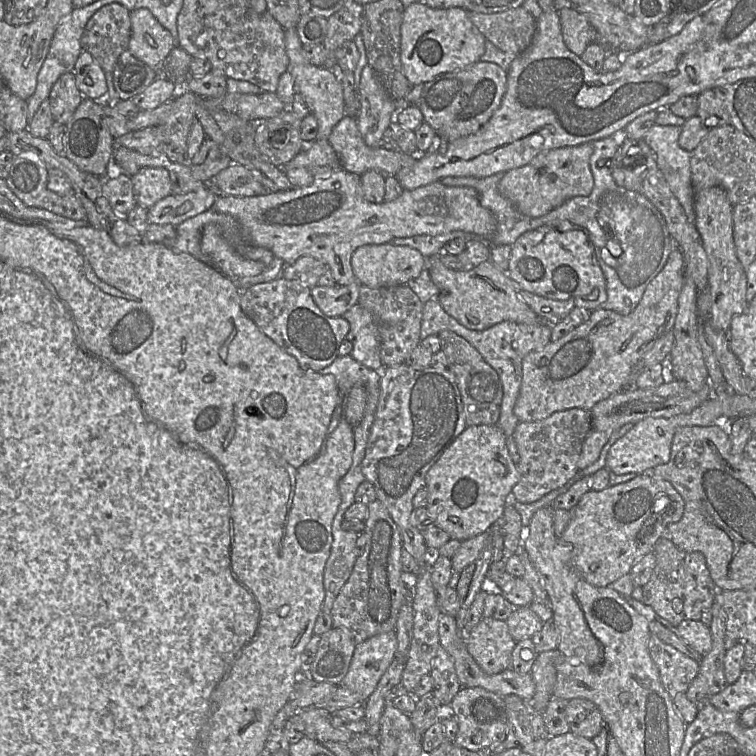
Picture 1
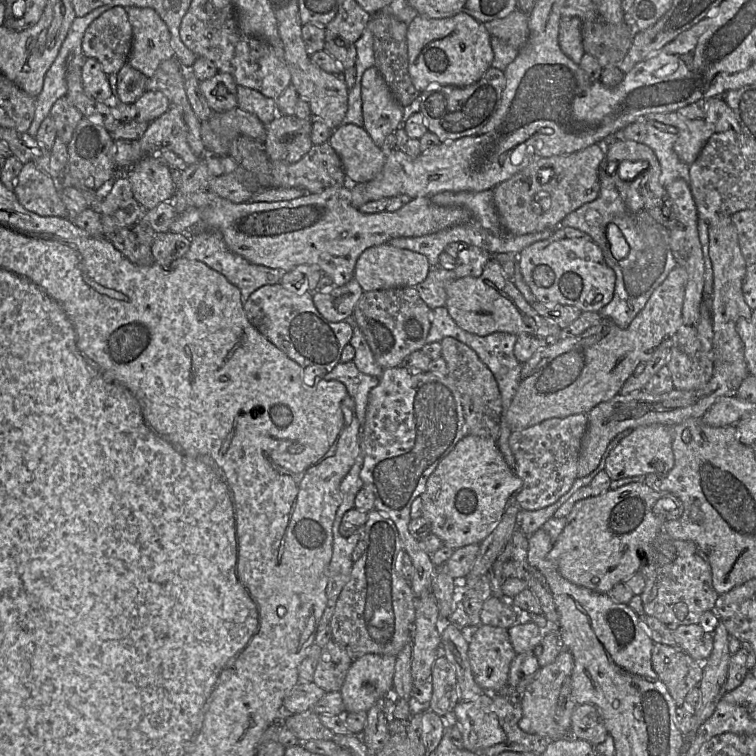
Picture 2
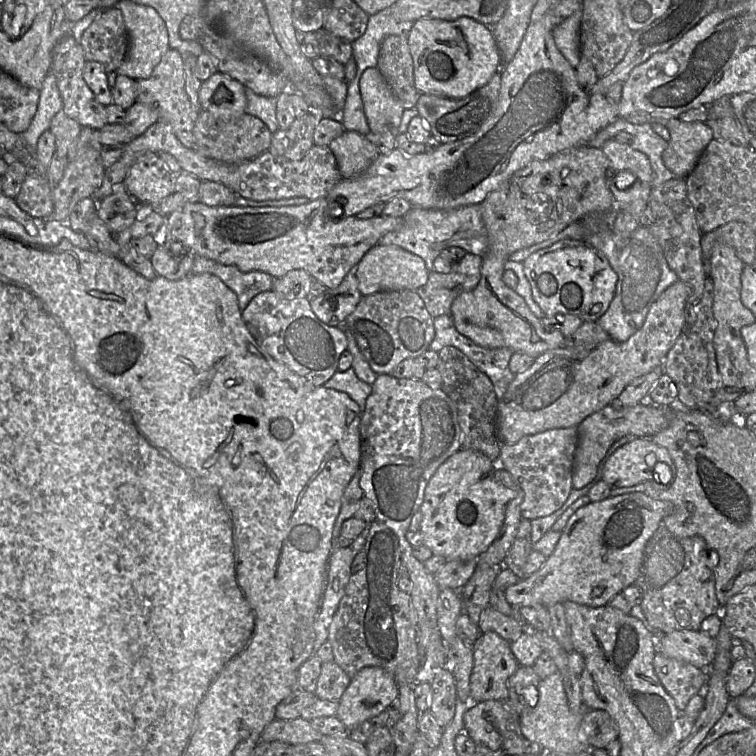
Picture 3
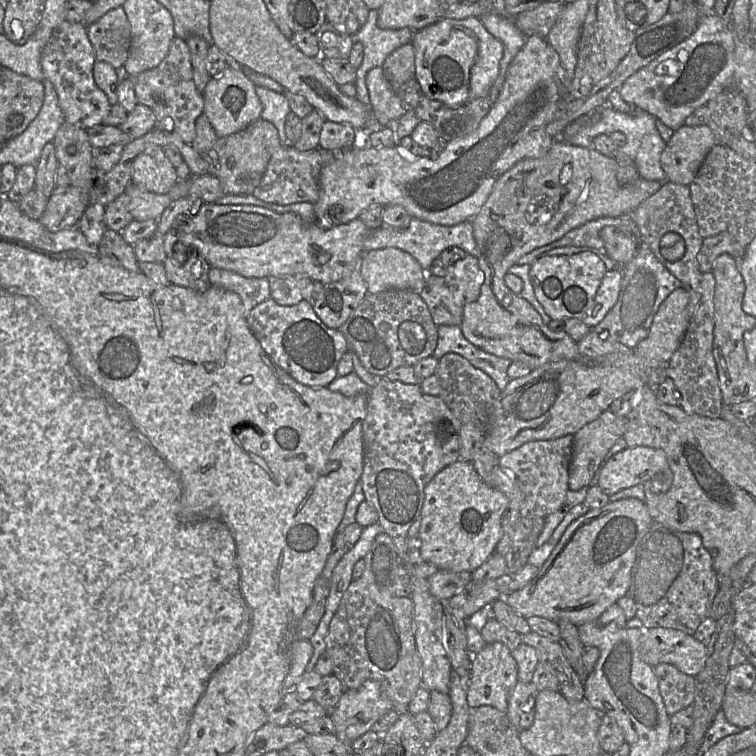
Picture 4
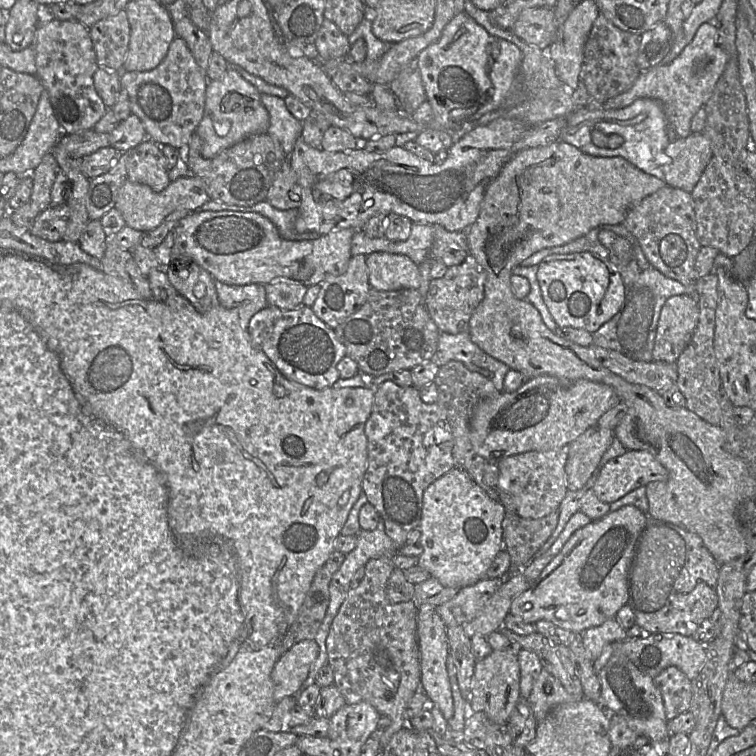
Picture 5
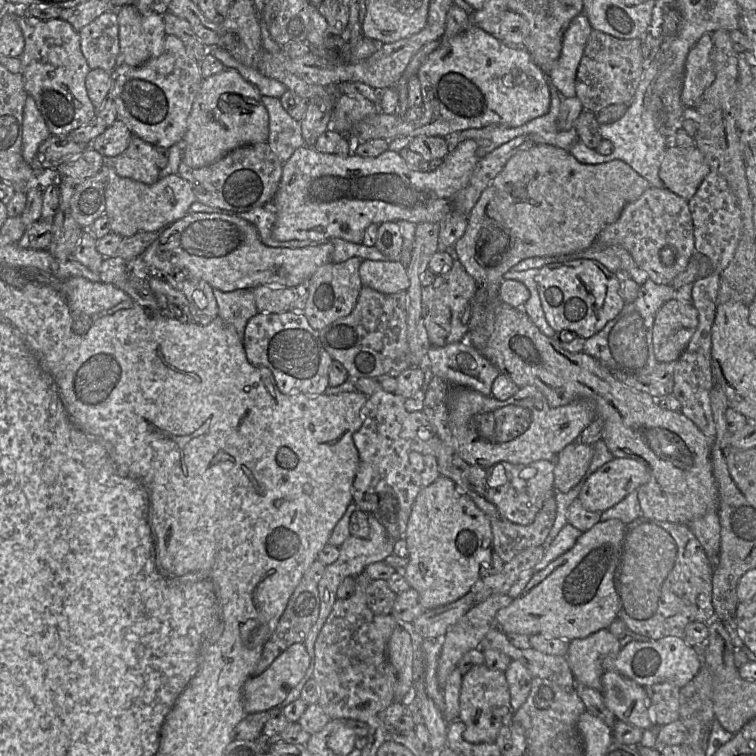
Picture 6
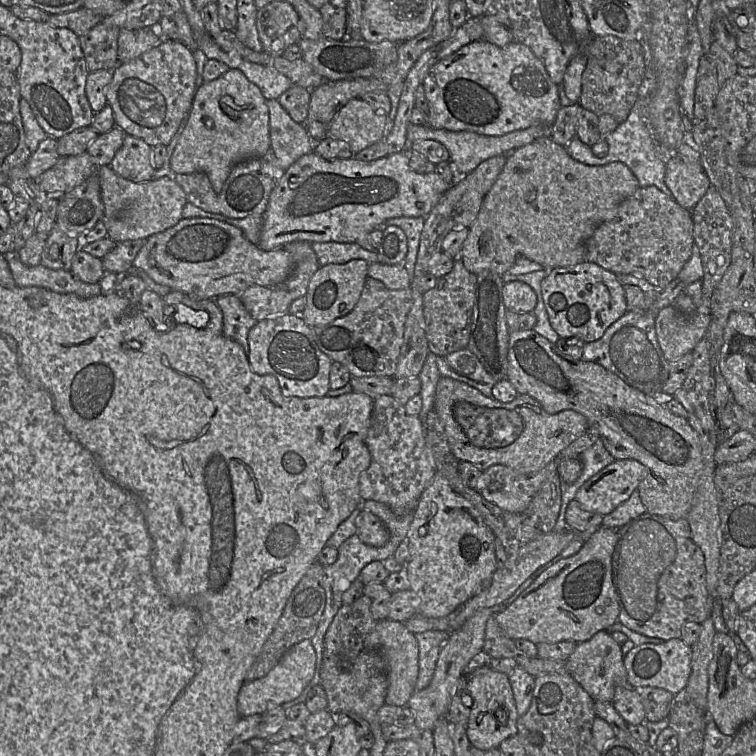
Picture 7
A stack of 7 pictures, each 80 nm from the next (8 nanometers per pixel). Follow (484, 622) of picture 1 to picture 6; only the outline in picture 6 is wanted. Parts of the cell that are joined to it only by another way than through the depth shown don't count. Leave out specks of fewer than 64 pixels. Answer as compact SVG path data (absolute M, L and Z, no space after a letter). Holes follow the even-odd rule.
M481 664L464 675L460 694L460 720L466 725L464 738L467 742L495 742L501 729L512 723L514 713L505 672Z

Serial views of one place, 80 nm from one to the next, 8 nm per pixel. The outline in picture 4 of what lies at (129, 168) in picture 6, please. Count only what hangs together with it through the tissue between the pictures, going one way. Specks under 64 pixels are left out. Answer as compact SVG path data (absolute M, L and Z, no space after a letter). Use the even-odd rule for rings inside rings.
M151 145L132 164L131 184L155 194L166 194L179 181L176 168L162 147Z

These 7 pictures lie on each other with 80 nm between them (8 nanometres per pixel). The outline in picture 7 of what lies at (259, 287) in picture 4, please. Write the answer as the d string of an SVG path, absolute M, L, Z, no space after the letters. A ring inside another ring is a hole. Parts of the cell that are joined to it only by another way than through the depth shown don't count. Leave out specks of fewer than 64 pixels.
M221 295L215 300L223 313L223 334L239 343L248 356L248 334L257 321L247 311L239 295Z

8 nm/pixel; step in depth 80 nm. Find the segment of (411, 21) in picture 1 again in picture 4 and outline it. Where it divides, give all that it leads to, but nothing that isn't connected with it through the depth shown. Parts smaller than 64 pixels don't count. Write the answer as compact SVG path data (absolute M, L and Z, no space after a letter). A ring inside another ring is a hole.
M477 17L442 18L416 32L412 39L416 78L423 94L450 108L486 96L499 75L504 46Z

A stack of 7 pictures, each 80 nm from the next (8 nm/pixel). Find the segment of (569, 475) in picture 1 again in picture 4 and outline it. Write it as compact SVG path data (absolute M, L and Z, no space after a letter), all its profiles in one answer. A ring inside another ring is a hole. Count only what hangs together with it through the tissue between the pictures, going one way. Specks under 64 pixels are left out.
M574 435L554 440L531 441L499 457L499 466L508 471L524 494L520 515L545 518L562 508L569 490L569 465Z

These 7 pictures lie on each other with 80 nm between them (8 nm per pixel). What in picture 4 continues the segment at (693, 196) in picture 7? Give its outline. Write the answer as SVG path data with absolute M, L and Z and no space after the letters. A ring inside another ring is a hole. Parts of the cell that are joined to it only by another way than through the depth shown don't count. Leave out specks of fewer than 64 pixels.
M685 124L674 130L661 155L666 181L689 186L715 144L707 124L695 127Z

